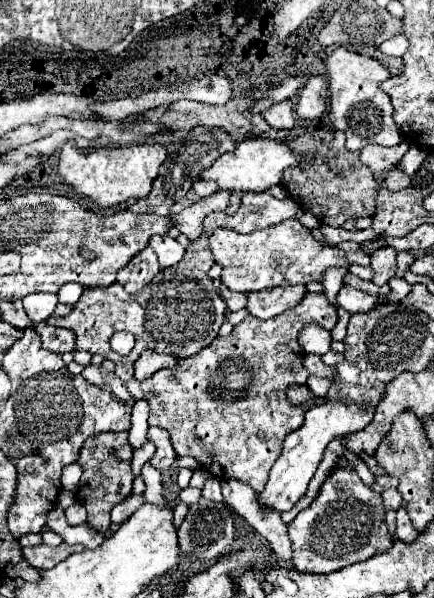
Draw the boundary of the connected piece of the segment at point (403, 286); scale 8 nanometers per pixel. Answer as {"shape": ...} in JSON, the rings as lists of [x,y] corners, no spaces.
{"shape":[[[398,276],[390,278],[388,280],[388,286],[390,286],[390,292],[386,294],[386,302],[400,302],[410,292],[410,284],[404,278],[398,278]]]}

